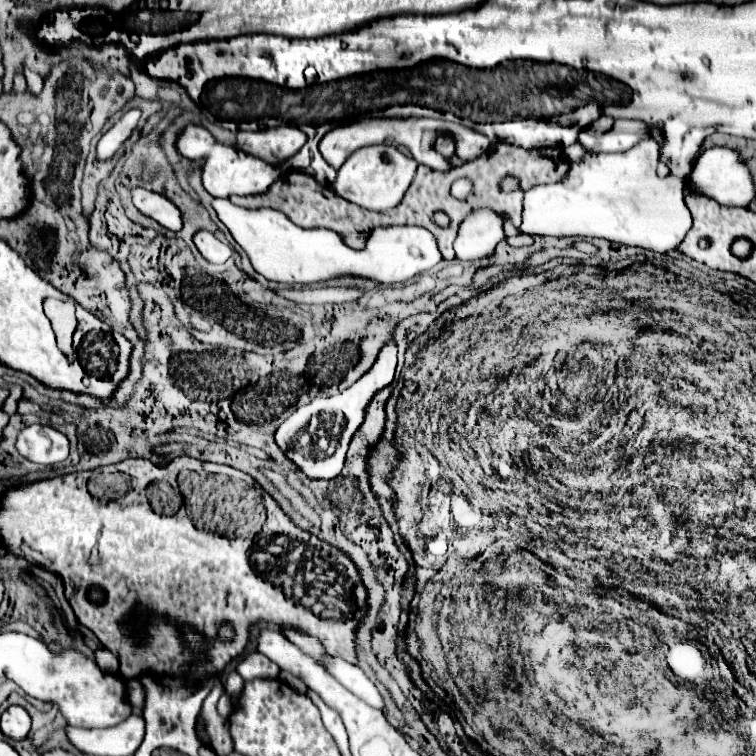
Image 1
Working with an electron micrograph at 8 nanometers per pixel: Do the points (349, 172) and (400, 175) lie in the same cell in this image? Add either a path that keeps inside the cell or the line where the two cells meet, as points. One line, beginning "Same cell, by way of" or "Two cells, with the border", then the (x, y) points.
Same cell, by way of (375, 177)

